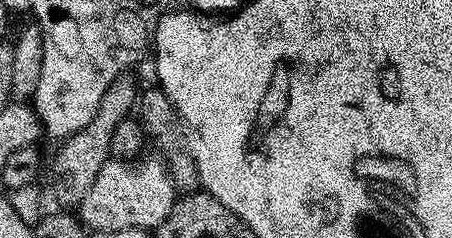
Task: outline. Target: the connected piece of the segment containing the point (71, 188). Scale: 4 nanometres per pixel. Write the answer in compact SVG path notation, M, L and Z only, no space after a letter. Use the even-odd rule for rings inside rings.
M133 74L122 75L108 87L100 101L100 109L96 109L96 117L84 125L74 135L61 144L58 156L54 159L54 179L58 184L54 187L54 195L58 198L57 206L62 209L81 208L84 197L88 197L88 189L92 189L92 181L96 181L96 173L111 158L112 132L120 121L124 121L135 110L140 98L140 87L134 84Z

